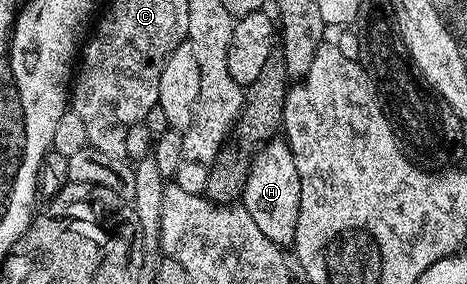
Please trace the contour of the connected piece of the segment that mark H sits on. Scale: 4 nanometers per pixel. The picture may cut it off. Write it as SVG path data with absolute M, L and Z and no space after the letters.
M274 137L267 140L259 147L251 160L251 168L248 169L248 177L244 183L241 196L241 205L253 217L253 221L279 247L290 248L295 242L297 233L297 213L301 205L301 177L297 177L297 164L293 161L293 153L289 149L287 140L282 137Z

